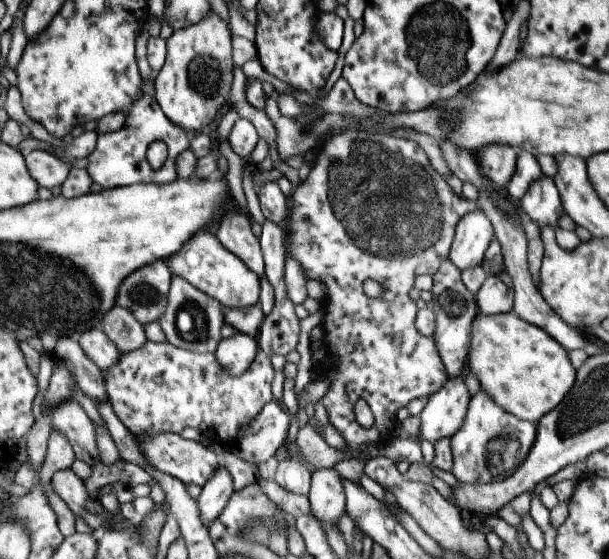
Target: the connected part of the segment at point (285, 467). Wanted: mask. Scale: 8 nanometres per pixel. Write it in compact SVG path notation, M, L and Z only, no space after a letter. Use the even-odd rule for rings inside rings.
M294 457L277 463L271 479L286 492L306 496L311 483L311 472Z

